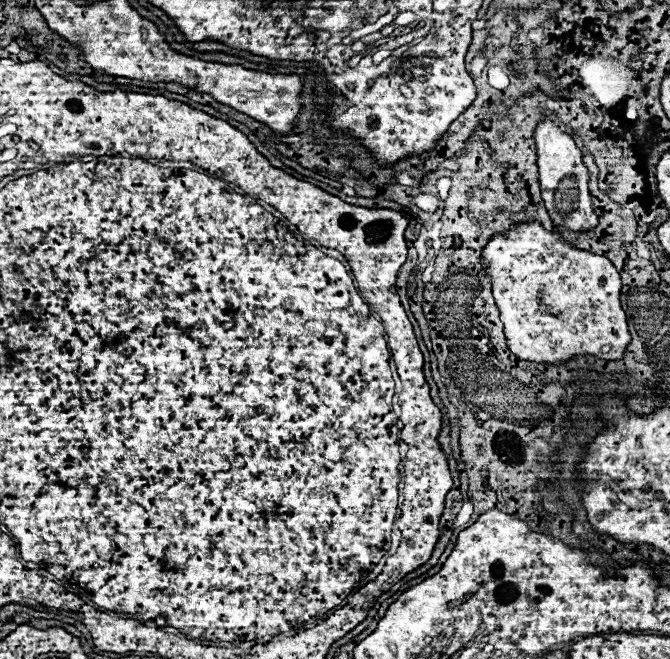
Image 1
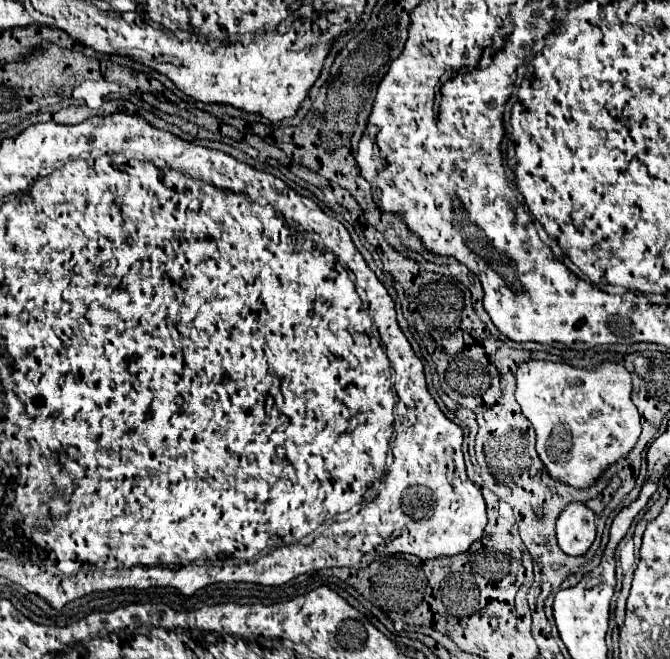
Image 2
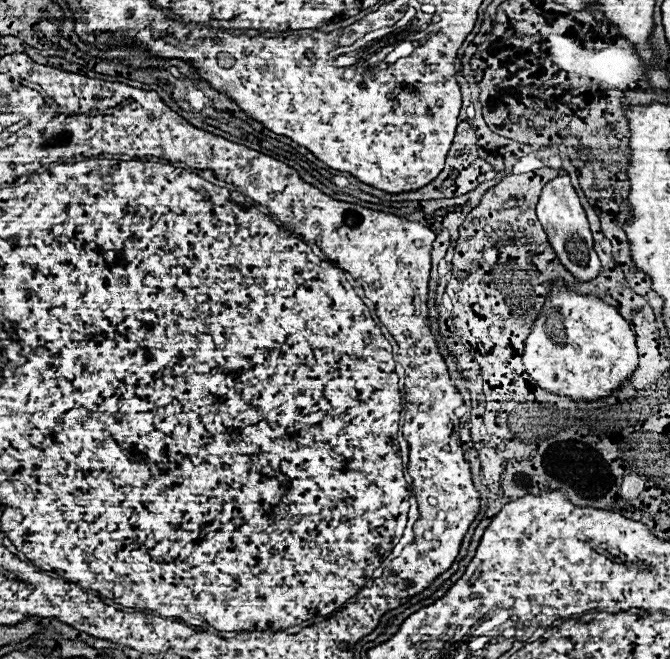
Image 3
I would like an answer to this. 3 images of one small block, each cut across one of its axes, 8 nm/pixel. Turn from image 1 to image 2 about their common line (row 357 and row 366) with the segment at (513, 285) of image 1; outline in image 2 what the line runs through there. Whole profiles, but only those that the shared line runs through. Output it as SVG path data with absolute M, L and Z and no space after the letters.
M526 360L518 364L514 378L514 396L522 408L522 414L536 430L536 452L554 480L574 488L588 488L610 464L618 462L634 448L640 436L640 414L630 400L630 372L622 364L604 360L594 370L586 370L550 360Z

